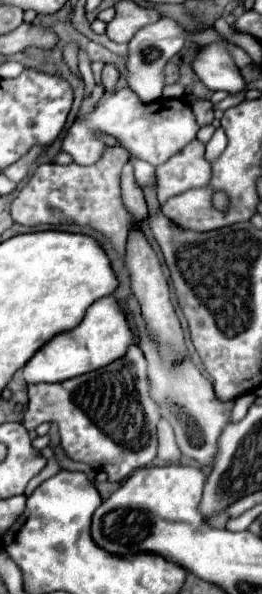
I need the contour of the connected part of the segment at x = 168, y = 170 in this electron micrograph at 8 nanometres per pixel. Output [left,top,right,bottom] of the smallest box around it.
[159,142,211,204]

